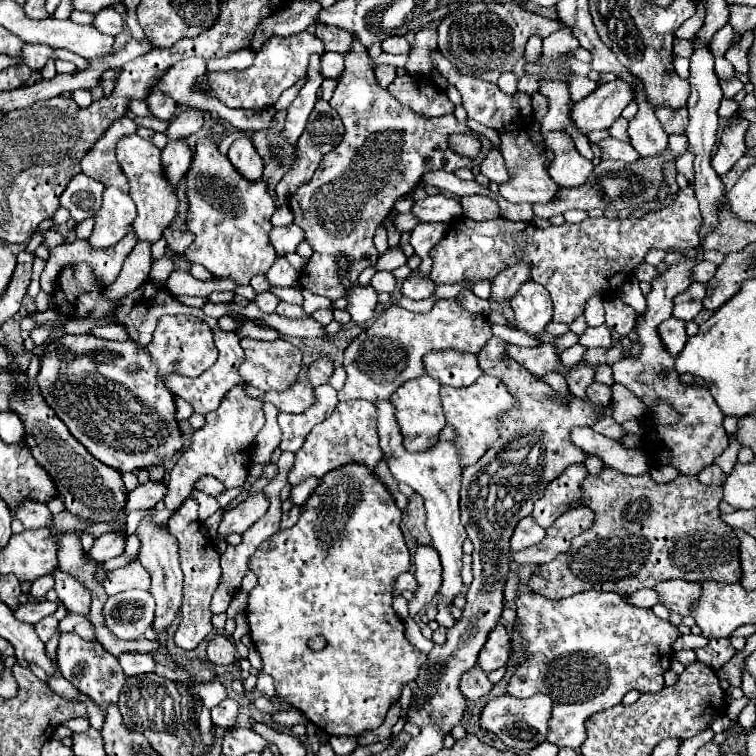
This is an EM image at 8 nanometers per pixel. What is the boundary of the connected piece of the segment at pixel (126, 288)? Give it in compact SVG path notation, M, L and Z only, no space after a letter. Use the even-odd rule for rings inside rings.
M137 244L133 252L127 256L117 280L105 290L105 296L121 298L133 292L141 282L149 278L149 270L151 270L151 244Z

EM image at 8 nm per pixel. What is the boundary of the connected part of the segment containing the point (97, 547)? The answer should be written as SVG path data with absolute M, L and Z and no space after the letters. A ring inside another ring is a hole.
M111 532L111 534L103 534L95 540L93 548L89 550L91 558L99 560L99 562L107 562L111 558L117 558L123 554L127 544L127 536L119 534L119 532Z

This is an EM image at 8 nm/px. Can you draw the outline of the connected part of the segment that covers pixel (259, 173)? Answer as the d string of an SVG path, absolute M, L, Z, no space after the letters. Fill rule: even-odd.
M239 138L229 148L231 164L241 172L241 176L247 176L247 180L261 180L263 178L263 160L259 160L259 154L255 152L255 146L249 138Z

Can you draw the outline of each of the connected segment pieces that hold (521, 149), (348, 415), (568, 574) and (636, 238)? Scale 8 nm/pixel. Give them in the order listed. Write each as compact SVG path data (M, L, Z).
M511 132L501 136L501 154L505 158L507 164L507 172L511 176L511 180L507 184L499 186L499 194L509 200L509 202L549 202L559 186L551 180L551 176L545 170L545 150L541 146L533 146L533 142L529 140L529 136L525 132Z
M369 400L339 402L337 408L333 410L333 414L325 422L317 424L309 432L301 450L295 452L295 466L289 472L289 482L299 484L301 480L305 480L309 476L321 478L329 470L339 468L347 462L359 462L359 464L365 464L373 470L375 464L383 456L383 452L379 448L379 438L375 432L375 422L377 422L375 406Z
M605 466L603 472L597 474L597 476L591 476L591 474L589 474L589 476L583 480L581 488L583 488L583 496L587 498L587 500L585 500L587 506L595 512L593 526L591 526L587 532L575 536L575 540L573 540L573 544L571 544L571 548L569 548L567 552L559 554L559 556L557 556L553 562L549 562L549 564L543 564L541 570L531 576L529 588L531 588L533 592L539 592L539 594L543 594L543 596L547 596L547 598L557 598L557 600L559 600L559 598L567 598L567 596L573 596L573 594L579 594L579 592L587 592L587 590L599 590L599 592L609 592L609 590L611 590L611 592L619 592L619 594L633 594L633 592L637 592L637 590L641 590L641 588L653 588L655 584L659 584L659 582L663 582L663 580L675 580L675 578L687 580L687 582L699 582L699 580L719 580L719 582L729 582L729 584L735 584L735 580L741 582L739 538L735 536L735 532L733 532L727 524L721 522L719 508L717 508L719 502L721 502L721 498L723 498L723 488L719 488L719 486L705 486L705 484L701 484L701 482L697 480L697 476L679 476L677 480L673 480L673 482L669 482L669 484L655 484L649 474L643 474L643 476L627 476L627 474L621 474L621 472L617 472L617 470L613 470L613 468L607 468L607 466Z
M687 186L679 192L677 200L659 212L647 212L643 218L619 218L609 220L587 218L581 224L563 224L551 228L537 228L527 222L511 222L505 218L475 222L469 218L455 220L447 234L429 252L433 268L429 278L437 284L453 284L461 280L477 282L483 278L495 278L507 266L523 260L533 266L531 278L545 286L553 298L553 322L571 324L591 294L609 294L617 290L625 280L633 276L633 270L643 262L649 248L695 248L699 244L699 226L703 218L695 200L693 188Z

